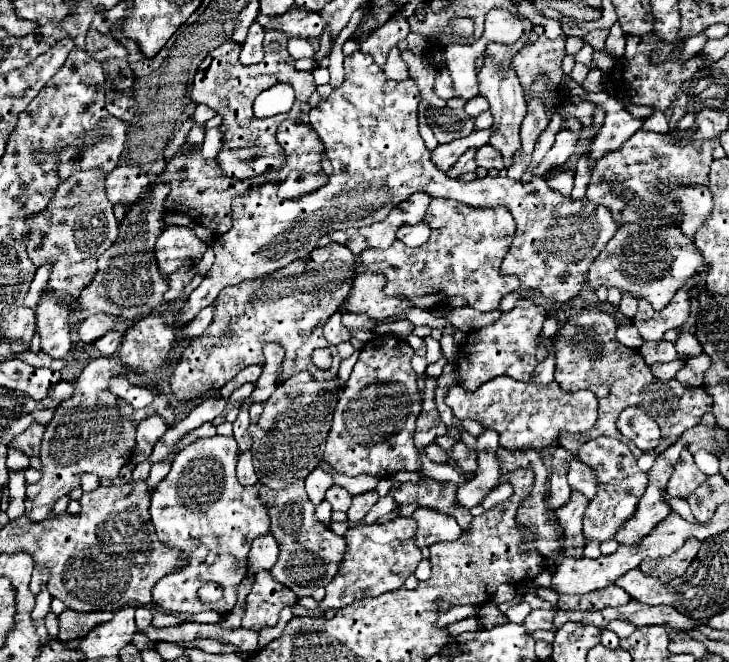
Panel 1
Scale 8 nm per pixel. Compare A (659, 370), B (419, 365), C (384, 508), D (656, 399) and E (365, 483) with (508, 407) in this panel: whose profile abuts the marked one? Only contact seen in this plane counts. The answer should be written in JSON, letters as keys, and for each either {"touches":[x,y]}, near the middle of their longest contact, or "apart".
{"A":"apart","B":"apart","C":"apart","D":{"touches":[577,390]},"E":"apart"}

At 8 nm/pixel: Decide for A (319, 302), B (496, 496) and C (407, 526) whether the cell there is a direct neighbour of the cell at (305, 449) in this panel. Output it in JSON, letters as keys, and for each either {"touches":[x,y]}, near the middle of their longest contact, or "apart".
{"A":{"touches":[297,373]},"B":"apart","C":"apart"}

